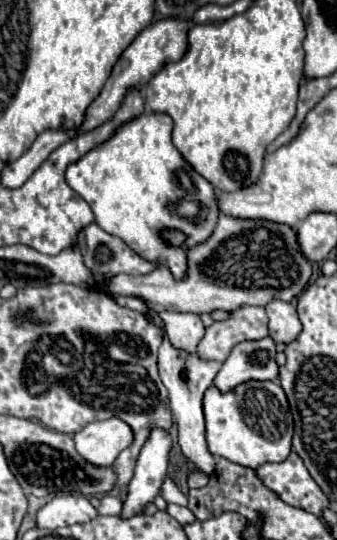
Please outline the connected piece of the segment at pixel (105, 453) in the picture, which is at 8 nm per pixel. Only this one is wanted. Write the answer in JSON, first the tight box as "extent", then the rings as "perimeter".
{"extent":[74,418,132,468],"perimeter":[[[110,418],[104,422],[92,422],[78,434],[74,434],[76,452],[94,466],[108,468],[116,456],[132,444],[132,430],[126,422]]]}

